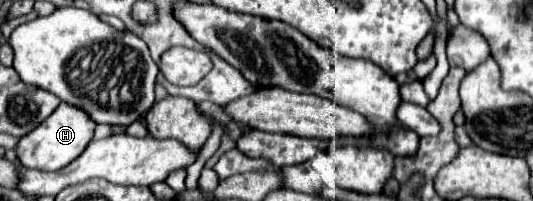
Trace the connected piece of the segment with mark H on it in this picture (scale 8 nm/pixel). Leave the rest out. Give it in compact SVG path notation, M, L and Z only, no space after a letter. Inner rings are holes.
M60 103L58 111L46 119L46 123L40 123L30 135L22 137L16 145L16 157L22 167L26 169L40 169L40 171L58 171L72 163L92 141L96 123L78 107L70 107L68 103Z

